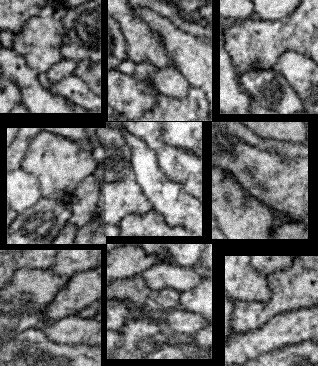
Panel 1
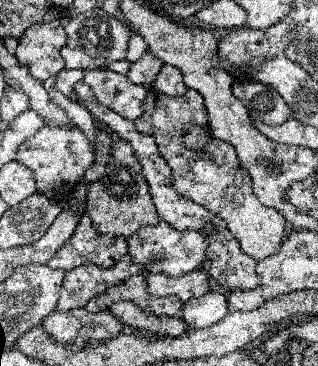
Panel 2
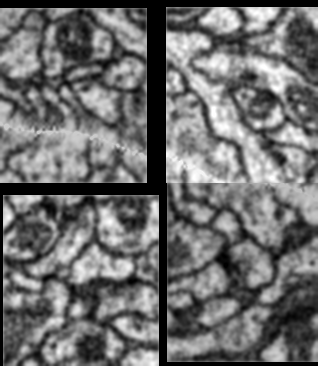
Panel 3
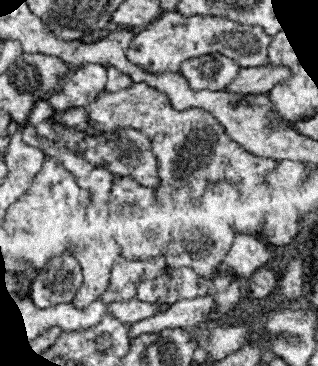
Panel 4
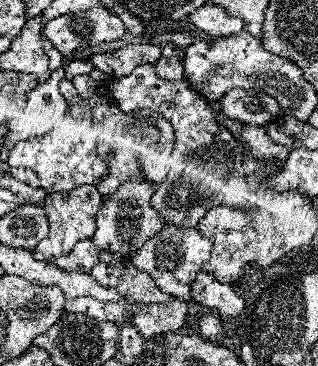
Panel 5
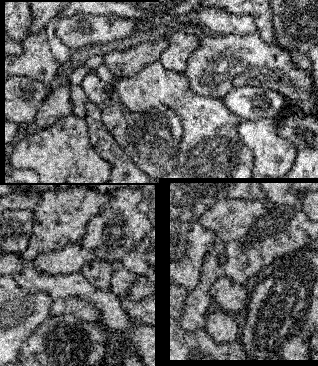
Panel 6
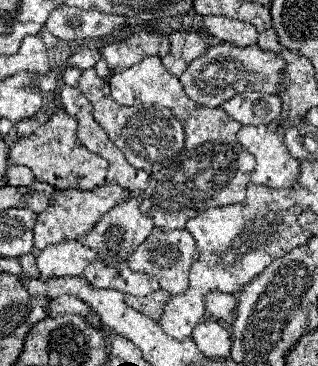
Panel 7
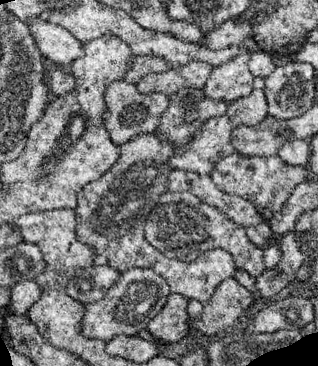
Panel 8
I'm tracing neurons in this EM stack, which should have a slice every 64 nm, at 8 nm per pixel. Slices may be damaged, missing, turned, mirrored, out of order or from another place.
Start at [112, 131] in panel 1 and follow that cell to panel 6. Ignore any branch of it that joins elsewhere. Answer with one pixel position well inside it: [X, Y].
[119, 228]

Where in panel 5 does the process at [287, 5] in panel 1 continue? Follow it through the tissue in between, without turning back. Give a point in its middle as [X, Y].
[250, 5]

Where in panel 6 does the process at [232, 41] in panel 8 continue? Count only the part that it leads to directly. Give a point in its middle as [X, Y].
[78, 308]

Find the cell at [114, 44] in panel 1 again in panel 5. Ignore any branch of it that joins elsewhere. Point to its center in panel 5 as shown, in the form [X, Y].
[69, 33]

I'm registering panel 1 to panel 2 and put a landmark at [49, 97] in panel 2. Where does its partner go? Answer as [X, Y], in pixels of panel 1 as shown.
[44, 88]

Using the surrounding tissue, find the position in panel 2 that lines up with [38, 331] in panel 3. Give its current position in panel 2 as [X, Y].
[29, 317]

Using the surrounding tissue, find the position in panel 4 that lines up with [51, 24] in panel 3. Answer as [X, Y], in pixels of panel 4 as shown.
[1, 76]

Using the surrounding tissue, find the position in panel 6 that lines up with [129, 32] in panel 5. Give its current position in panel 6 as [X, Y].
[139, 36]

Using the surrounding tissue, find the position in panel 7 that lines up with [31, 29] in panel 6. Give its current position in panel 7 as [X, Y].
[26, 27]

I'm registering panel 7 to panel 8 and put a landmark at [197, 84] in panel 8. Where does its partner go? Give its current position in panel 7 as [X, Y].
[95, 267]

